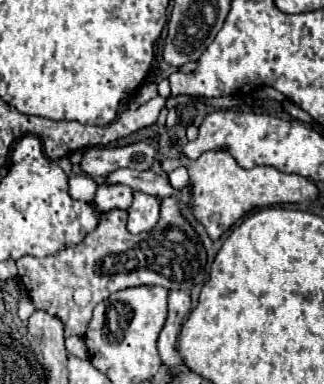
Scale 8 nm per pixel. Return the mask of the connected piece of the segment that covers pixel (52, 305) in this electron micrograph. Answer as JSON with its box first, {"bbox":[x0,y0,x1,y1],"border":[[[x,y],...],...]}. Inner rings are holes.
{"bbox":[17,196,205,336],"border":[[[169,196],[161,200],[161,220],[147,234],[129,234],[125,220],[125,210],[103,212],[97,228],[79,244],[67,246],[55,256],[23,256],[17,260],[17,280],[25,286],[37,310],[45,310],[63,320],[65,336],[83,336],[91,322],[93,308],[107,300],[111,292],[141,284],[191,292],[191,288],[205,278],[205,250],[195,230],[181,216],[177,198]]]}

